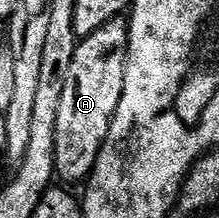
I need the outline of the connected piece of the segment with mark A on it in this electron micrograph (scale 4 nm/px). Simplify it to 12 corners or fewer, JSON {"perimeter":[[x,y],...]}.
{"perimeter":[[128,23],[79,39],[62,75],[55,177],[83,183],[122,100]]}

